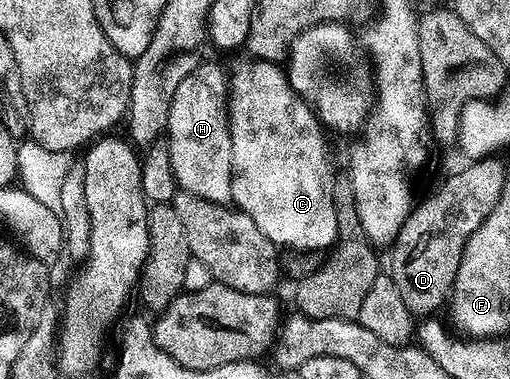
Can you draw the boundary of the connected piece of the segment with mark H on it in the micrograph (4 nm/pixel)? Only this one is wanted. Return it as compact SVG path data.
M202 63L192 74L185 76L183 82L175 86L165 132L176 187L199 198L207 198L207 202L232 205L233 167L226 80L217 64Z

